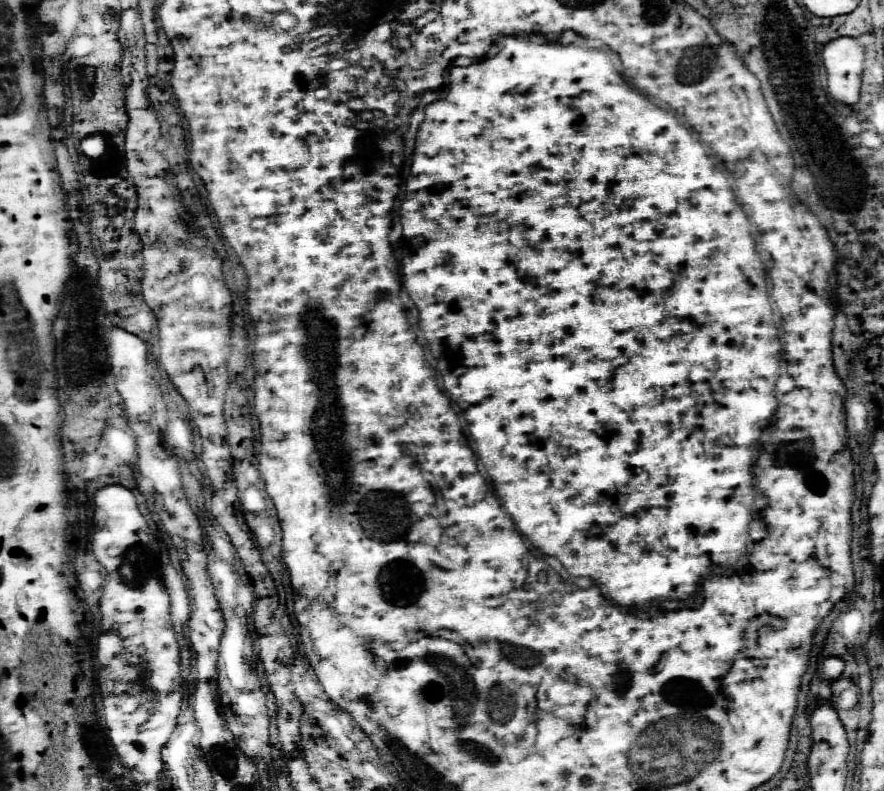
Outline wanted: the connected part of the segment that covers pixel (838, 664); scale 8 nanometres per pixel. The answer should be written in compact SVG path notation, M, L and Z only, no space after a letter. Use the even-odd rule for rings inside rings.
M826 657L824 663L822 663L822 673L820 673L820 677L822 677L824 681L832 683L832 681L836 681L836 679L842 675L842 671L844 671L844 661L842 661L840 657Z

